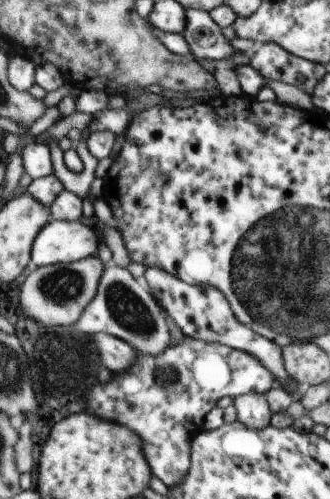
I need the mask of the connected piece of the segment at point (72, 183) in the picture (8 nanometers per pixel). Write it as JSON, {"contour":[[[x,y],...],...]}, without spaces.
{"contour":[[[49,140],[51,144],[47,144],[49,150],[51,150],[52,156],[52,165],[54,168],[54,174],[61,180],[63,188],[69,190],[80,196],[91,200],[91,203],[94,206],[94,202],[101,200],[103,195],[95,196],[91,194],[91,185],[95,176],[77,176],[76,172],[69,170],[67,165],[64,163],[64,152],[59,148],[59,143],[55,140]]]}

